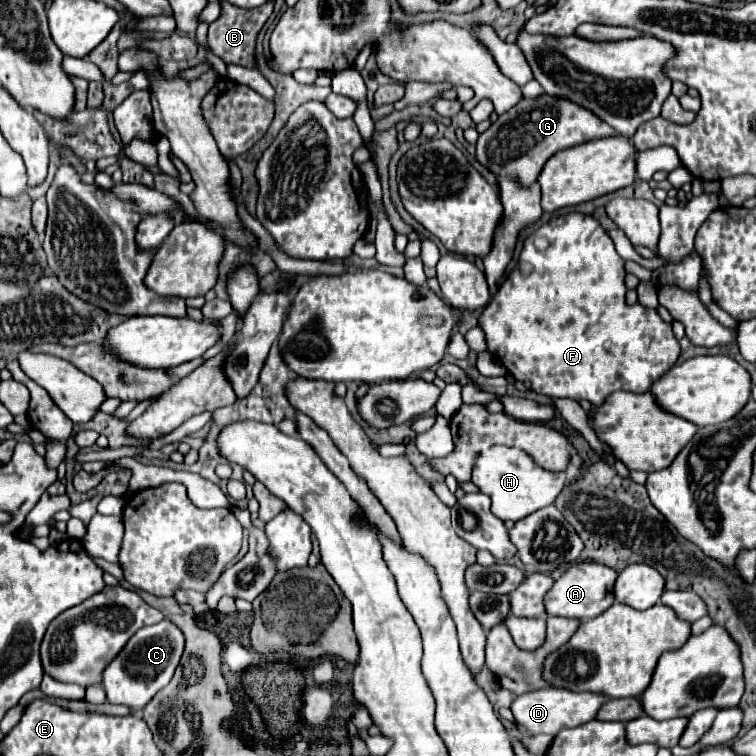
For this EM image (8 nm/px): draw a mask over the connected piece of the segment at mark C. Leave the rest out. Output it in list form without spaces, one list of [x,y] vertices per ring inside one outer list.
[[[162,620],[154,626],[140,628],[124,646],[124,650],[114,658],[102,672],[102,684],[112,704],[126,704],[132,708],[132,714],[140,714],[142,708],[160,692],[172,678],[180,656],[184,650],[182,632],[168,620]]]

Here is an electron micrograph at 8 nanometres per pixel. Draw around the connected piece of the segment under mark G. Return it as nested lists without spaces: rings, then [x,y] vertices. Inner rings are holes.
[[[544,94],[536,100],[524,98],[514,108],[500,114],[500,118],[484,134],[480,134],[476,142],[476,160],[494,176],[510,176],[518,184],[530,186],[536,182],[546,160],[558,150],[610,136],[616,136],[614,128],[592,112],[576,106],[574,102]]]

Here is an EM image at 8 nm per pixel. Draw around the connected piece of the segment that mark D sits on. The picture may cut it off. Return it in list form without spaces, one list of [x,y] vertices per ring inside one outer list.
[[[540,688],[522,696],[516,696],[512,702],[512,716],[516,722],[516,728],[520,734],[550,734],[556,736],[562,728],[576,728],[584,722],[590,722],[596,718],[598,708],[604,704],[602,694],[592,694],[592,692],[570,692],[562,688]]]

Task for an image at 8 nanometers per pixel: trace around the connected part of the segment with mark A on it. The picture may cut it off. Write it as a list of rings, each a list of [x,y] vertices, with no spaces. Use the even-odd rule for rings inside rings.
[[[582,562],[566,570],[554,586],[546,592],[544,606],[546,606],[546,616],[564,616],[564,618],[576,618],[576,620],[590,620],[602,614],[606,608],[614,604],[614,594],[612,586],[616,580],[616,572],[604,564],[594,564],[594,562]]]

